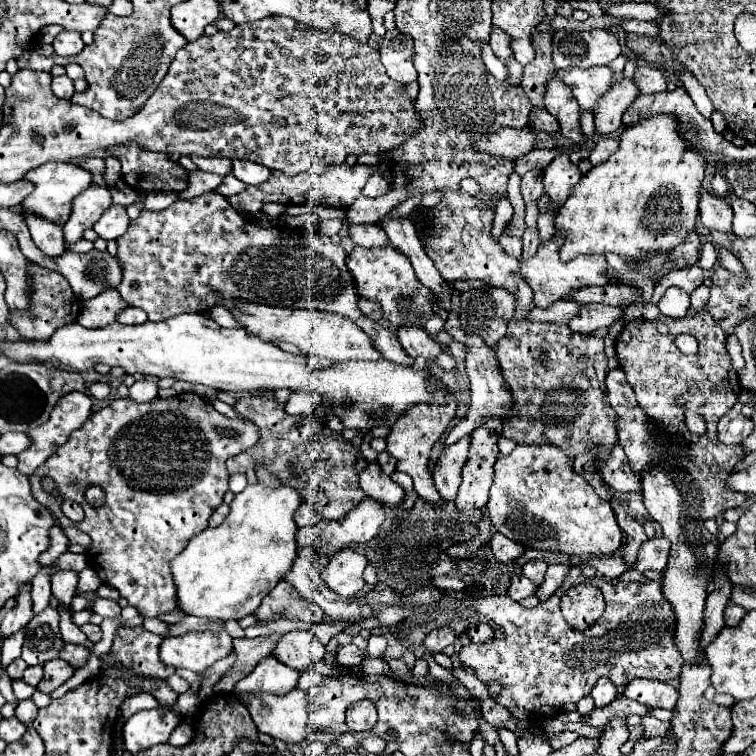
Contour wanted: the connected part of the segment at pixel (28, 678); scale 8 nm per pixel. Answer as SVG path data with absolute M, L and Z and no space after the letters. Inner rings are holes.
M28 666L22 680L30 686L38 686L38 682L42 680L42 666Z

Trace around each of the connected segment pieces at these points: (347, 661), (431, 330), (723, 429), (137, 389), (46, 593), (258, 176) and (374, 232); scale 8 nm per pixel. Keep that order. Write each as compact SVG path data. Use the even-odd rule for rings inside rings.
M348 642L348 644L342 644L342 646L334 652L334 660L336 660L336 664L340 664L340 666L352 668L352 666L358 666L358 664L364 660L364 656L362 656L360 650L356 648L356 644Z
M432 314L428 318L428 322L424 324L424 330L430 334L430 336L436 336L440 330L444 330L444 320L438 316L438 314Z
M724 416L718 422L718 438L720 442L726 444L740 444L752 430L754 430L754 422L748 420L746 416L738 416L736 420Z
M146 376L146 380L134 382L128 388L128 398L132 398L134 402L146 402L156 396L158 396L158 378L154 376Z
M44 566L38 570L36 578L32 578L32 600L34 600L34 614L44 610L50 602L50 576L52 570L44 570Z
M232 160L232 174L244 182L244 184L262 184L268 180L268 176L272 174L272 170L268 170L266 166L254 164L250 160Z
M352 224L350 226L350 238L356 246L362 246L362 248L378 248L378 246L384 246L384 244L390 244L388 242L388 236L384 234L382 228L374 226L374 224Z

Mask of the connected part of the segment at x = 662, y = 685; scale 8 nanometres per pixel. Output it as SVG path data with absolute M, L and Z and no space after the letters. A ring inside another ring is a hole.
M636 678L626 686L624 696L630 700L636 700L648 708L674 710L676 700L678 700L678 690L666 682Z

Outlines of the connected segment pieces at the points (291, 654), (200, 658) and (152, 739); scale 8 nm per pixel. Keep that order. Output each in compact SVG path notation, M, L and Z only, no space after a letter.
M294 630L282 636L276 646L276 658L290 668L304 670L316 662L324 662L326 646L306 630Z
M186 632L178 638L164 638L160 658L174 668L188 668L202 674L214 662L232 652L232 638L224 632Z
M170 708L142 710L124 724L124 746L130 754L138 754L156 744L168 742L172 730L182 722L182 716Z

